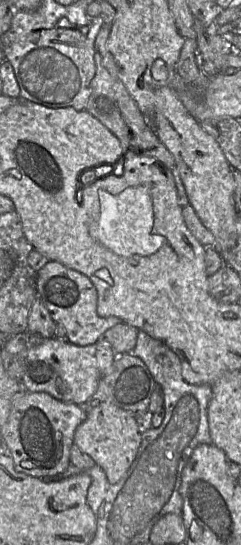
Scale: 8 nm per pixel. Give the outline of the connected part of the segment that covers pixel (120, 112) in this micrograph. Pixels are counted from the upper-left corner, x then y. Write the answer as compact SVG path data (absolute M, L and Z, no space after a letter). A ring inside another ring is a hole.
M103 26L95 40L94 58L96 73L91 84L91 94L86 106L86 111L98 119L119 139L125 151L132 151L139 155L154 157L169 170L176 168L173 155L158 139L148 121L141 113L137 103L129 94L121 79L119 67L113 55L107 50L107 40L110 31L111 26Z

